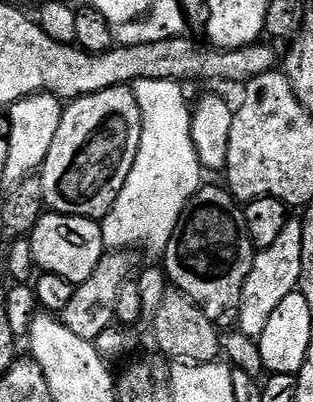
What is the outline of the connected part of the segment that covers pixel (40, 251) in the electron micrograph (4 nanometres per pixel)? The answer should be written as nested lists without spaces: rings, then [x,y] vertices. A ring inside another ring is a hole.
[[[46,212],[32,229],[30,239],[33,263],[43,273],[62,276],[62,280],[73,284],[85,282],[94,272],[94,268],[98,268],[106,253],[104,231],[95,218]]]

